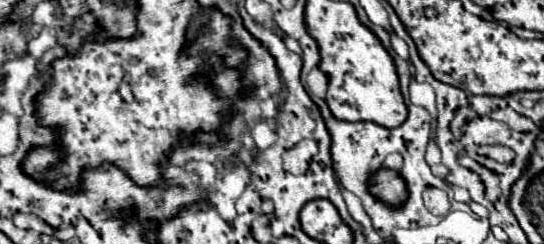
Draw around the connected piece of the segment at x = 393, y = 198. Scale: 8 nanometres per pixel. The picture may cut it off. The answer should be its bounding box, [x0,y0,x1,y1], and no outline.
[371,168,407,206]

